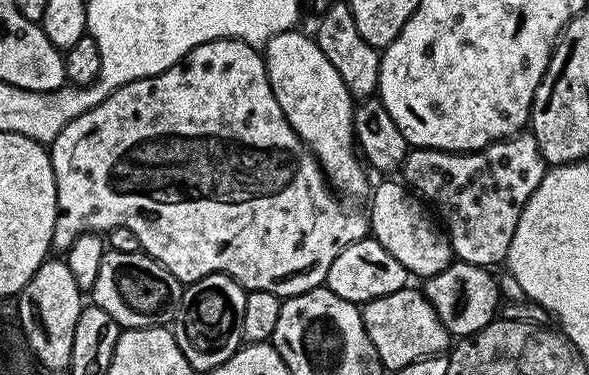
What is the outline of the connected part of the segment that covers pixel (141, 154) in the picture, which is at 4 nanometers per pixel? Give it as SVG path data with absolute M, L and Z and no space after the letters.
M242 40L204 42L158 76L149 76L120 86L120 90L104 98L100 106L88 110L88 114L80 114L76 122L68 122L54 143L49 145L48 151L56 178L58 199L53 247L57 251L59 248L59 253L65 254L72 242L76 242L76 238L86 232L108 234L114 228L127 228L136 234L139 249L158 260L184 286L208 274L223 272L252 292L267 292L279 298L299 296L313 288L323 287L328 270L332 270L332 262L336 262L336 254L340 254L340 250L344 250L354 240L367 239L370 232L369 219L363 213L361 216L356 209L349 208L345 204L347 201L336 195L322 175L322 167L316 157L296 134L296 130L292 130L288 118L284 118L284 110L280 110L280 102L276 102L276 94L272 94L272 86L268 82L263 53L255 45L245 44Z

